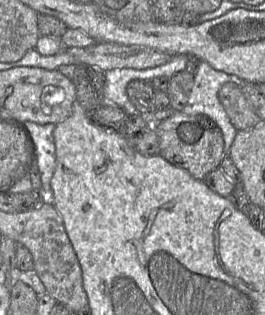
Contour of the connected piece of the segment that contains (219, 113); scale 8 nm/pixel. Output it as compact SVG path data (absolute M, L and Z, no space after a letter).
M199 61L189 99L181 110L186 115L205 115L218 125L224 139L224 155L227 156L237 130L219 101L218 92L230 81L241 86L242 81L237 77L216 70L205 61Z

